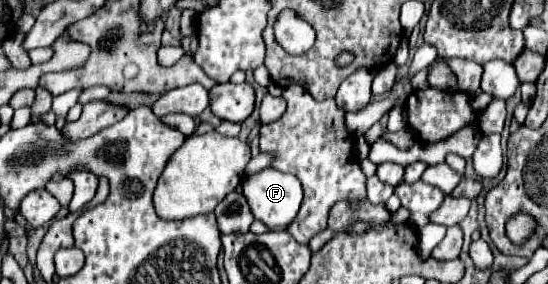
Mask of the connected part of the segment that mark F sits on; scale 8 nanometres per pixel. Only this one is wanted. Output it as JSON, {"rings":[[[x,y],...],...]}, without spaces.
{"rings":[[[264,169],[254,177],[244,179],[242,191],[248,199],[248,205],[254,213],[254,217],[258,221],[262,221],[270,231],[276,229],[286,229],[286,225],[290,225],[290,221],[294,221],[294,217],[298,215],[298,209],[302,205],[302,185],[294,175],[276,171],[276,169]]]}

